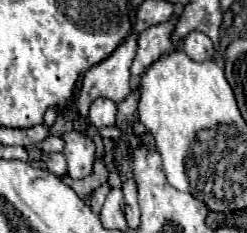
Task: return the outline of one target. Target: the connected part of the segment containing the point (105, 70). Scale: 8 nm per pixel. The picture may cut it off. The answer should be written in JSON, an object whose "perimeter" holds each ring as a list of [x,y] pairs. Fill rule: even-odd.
{"perimeter":[[[129,36],[123,44],[117,46],[117,50],[111,56],[107,56],[105,60],[87,70],[83,78],[81,96],[77,100],[77,108],[83,118],[85,118],[85,108],[89,108],[89,104],[99,96],[119,104],[131,94],[129,70],[135,52],[137,52],[137,36]]]}

